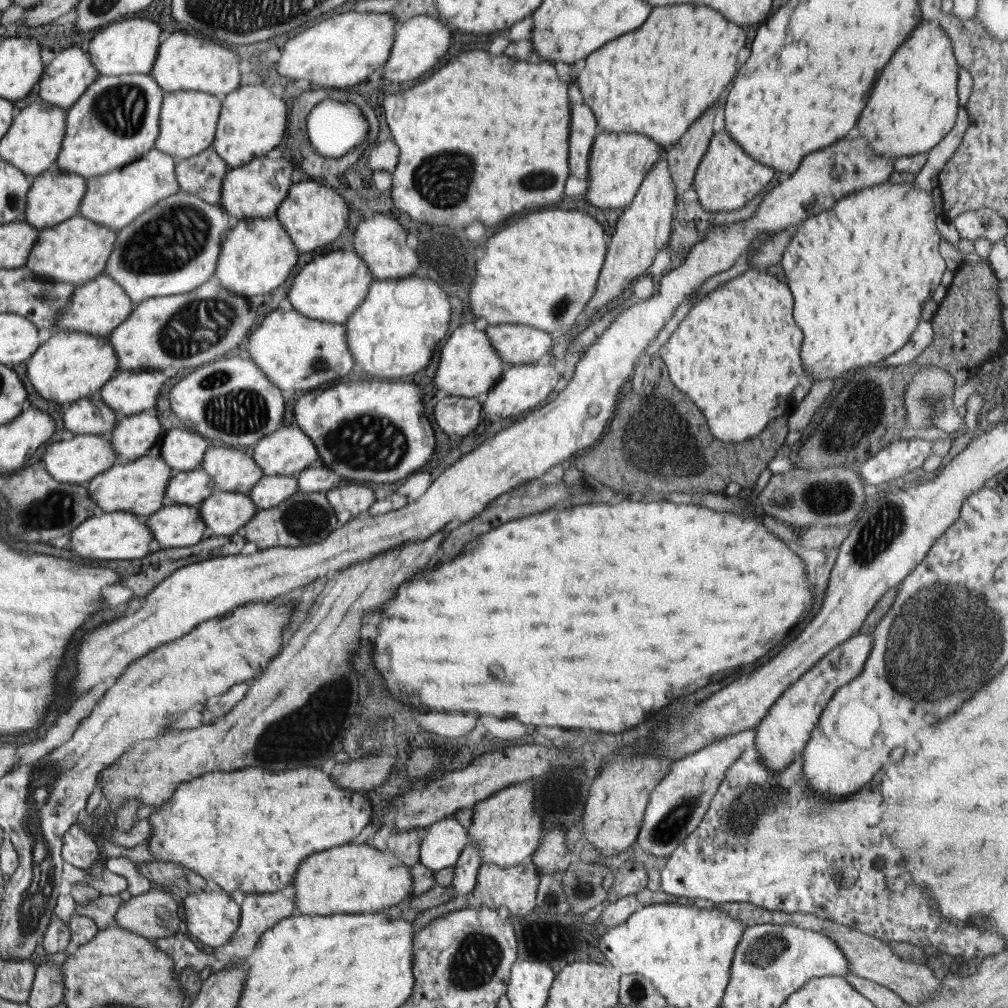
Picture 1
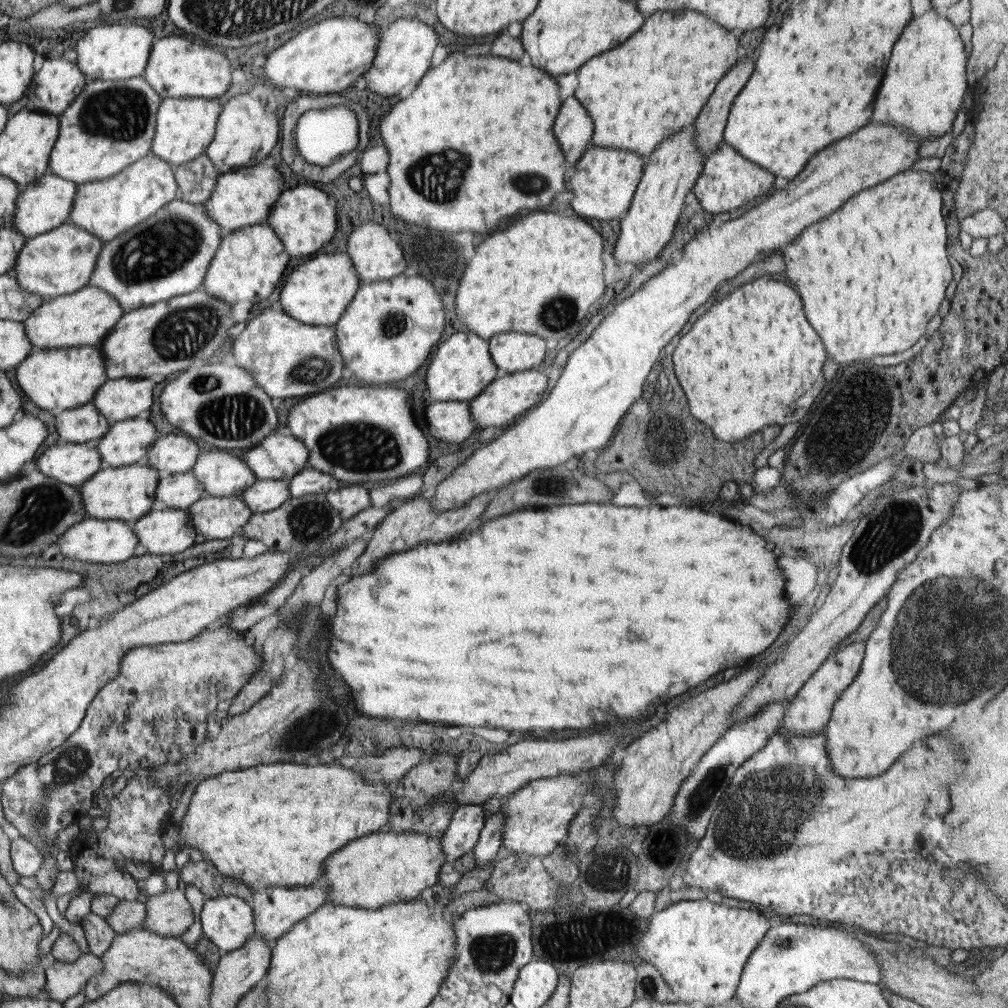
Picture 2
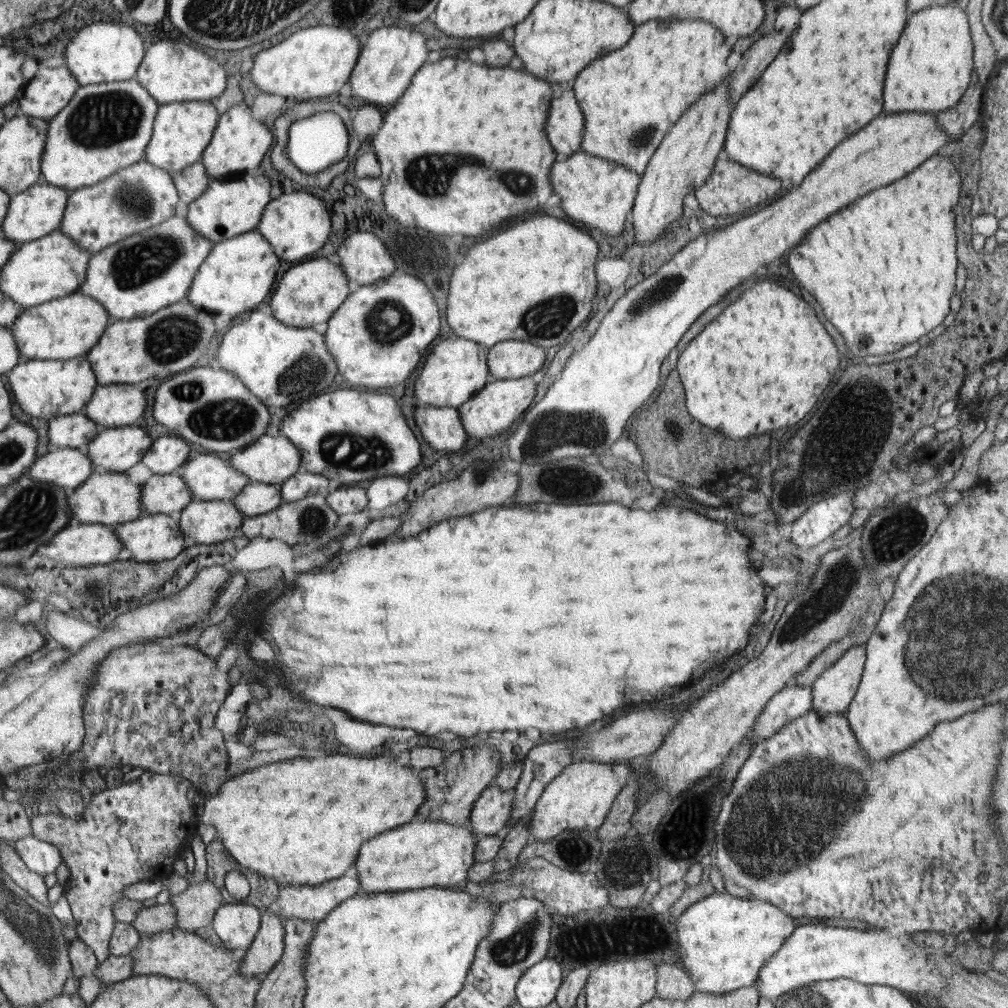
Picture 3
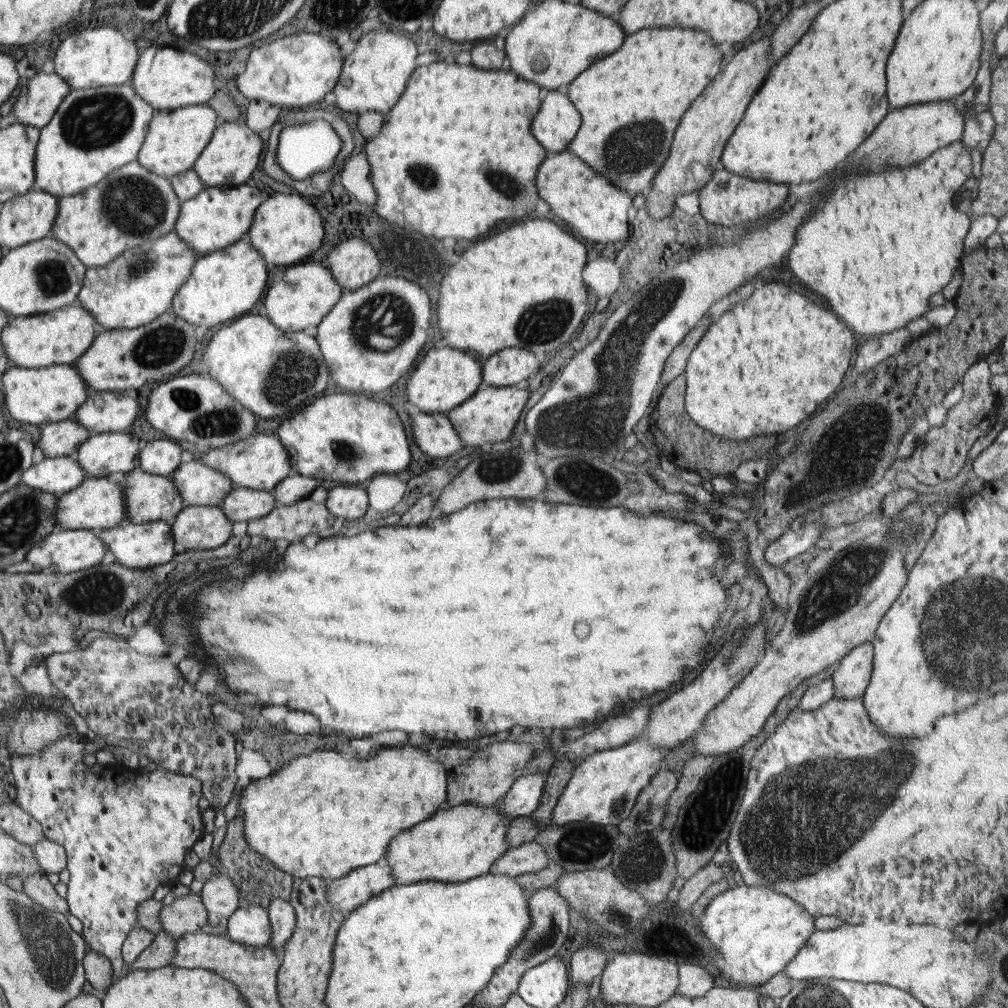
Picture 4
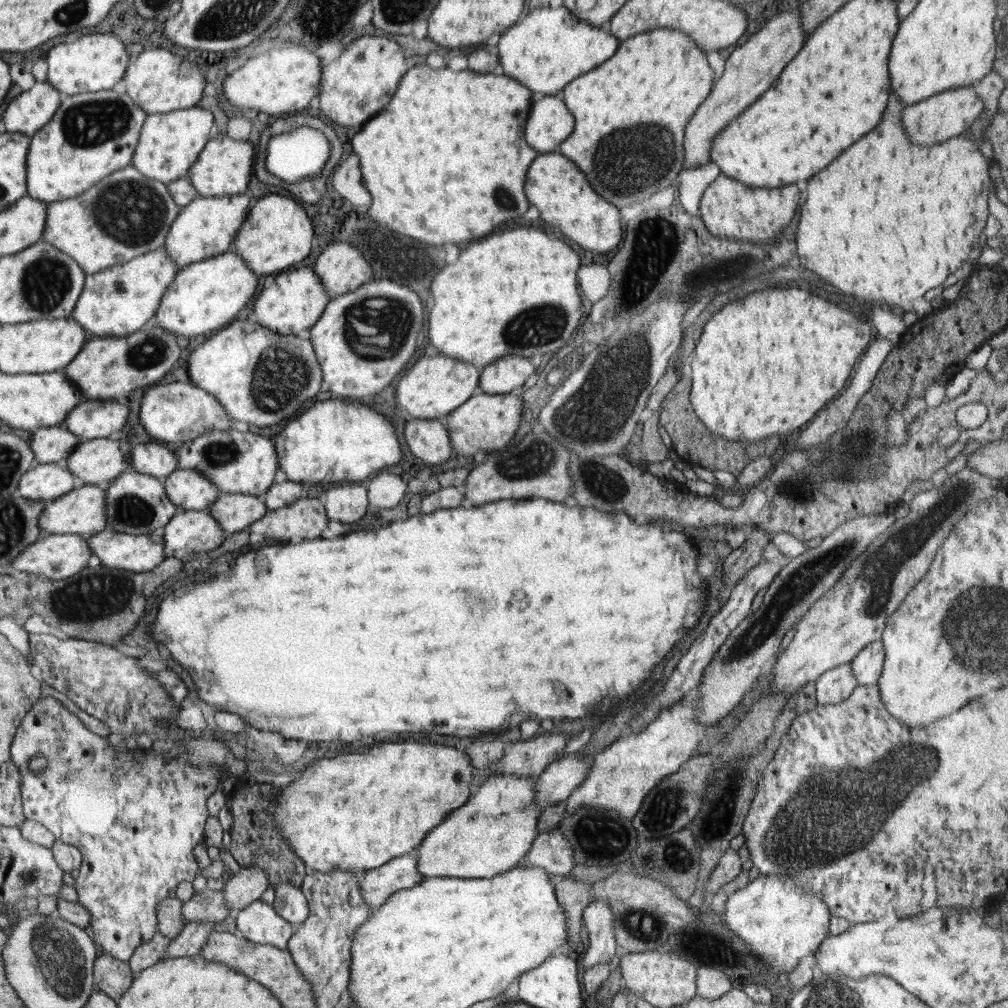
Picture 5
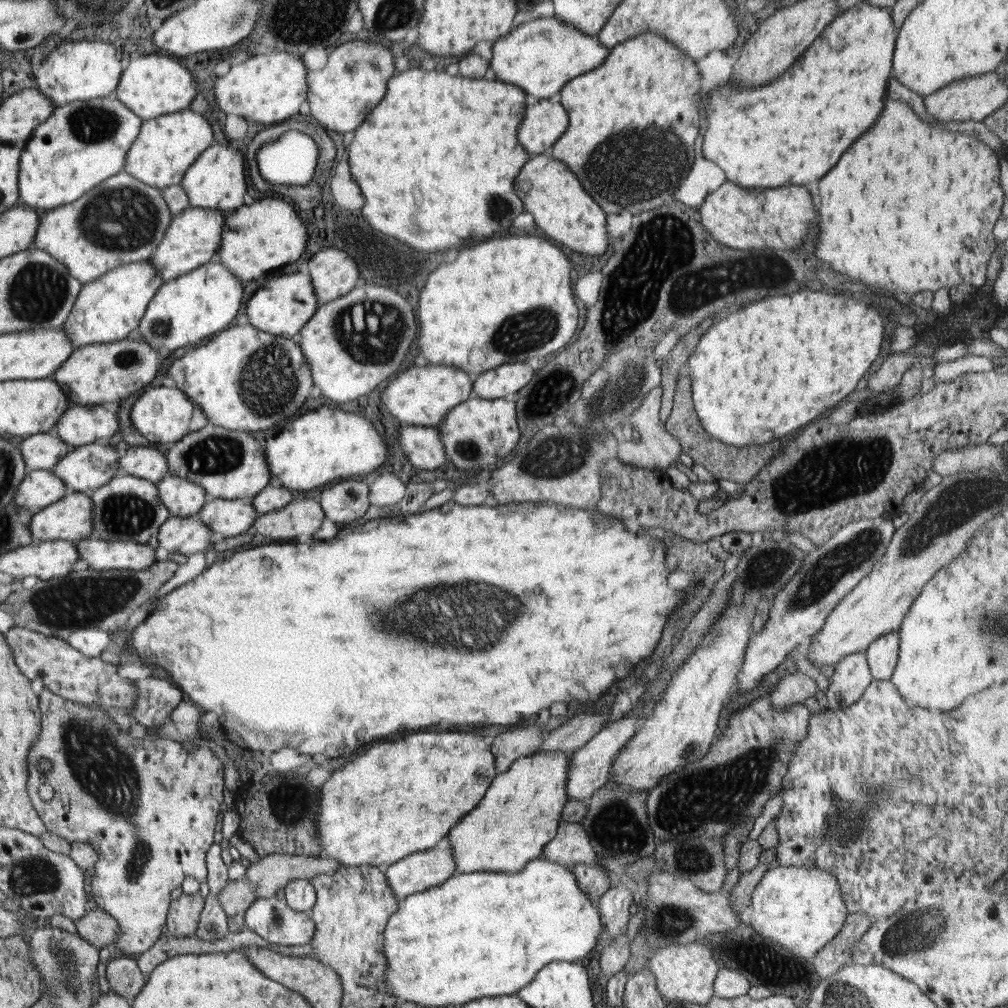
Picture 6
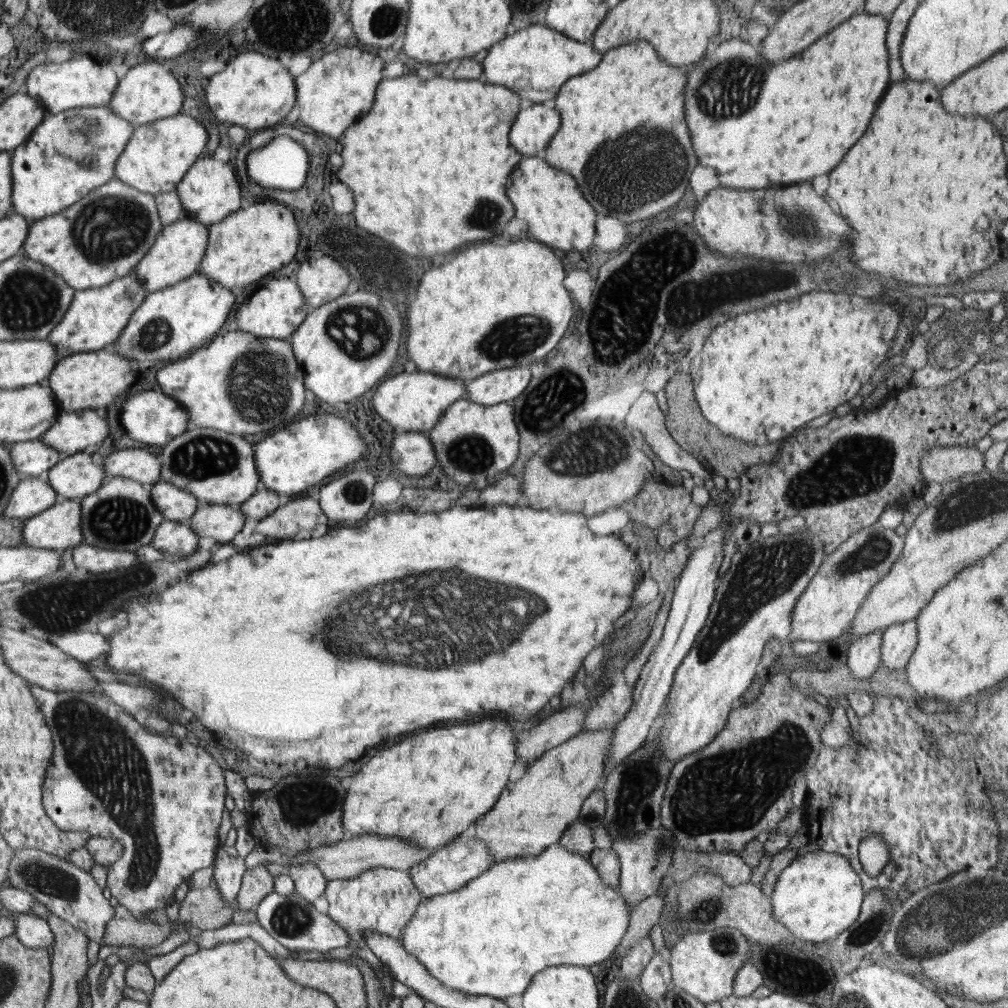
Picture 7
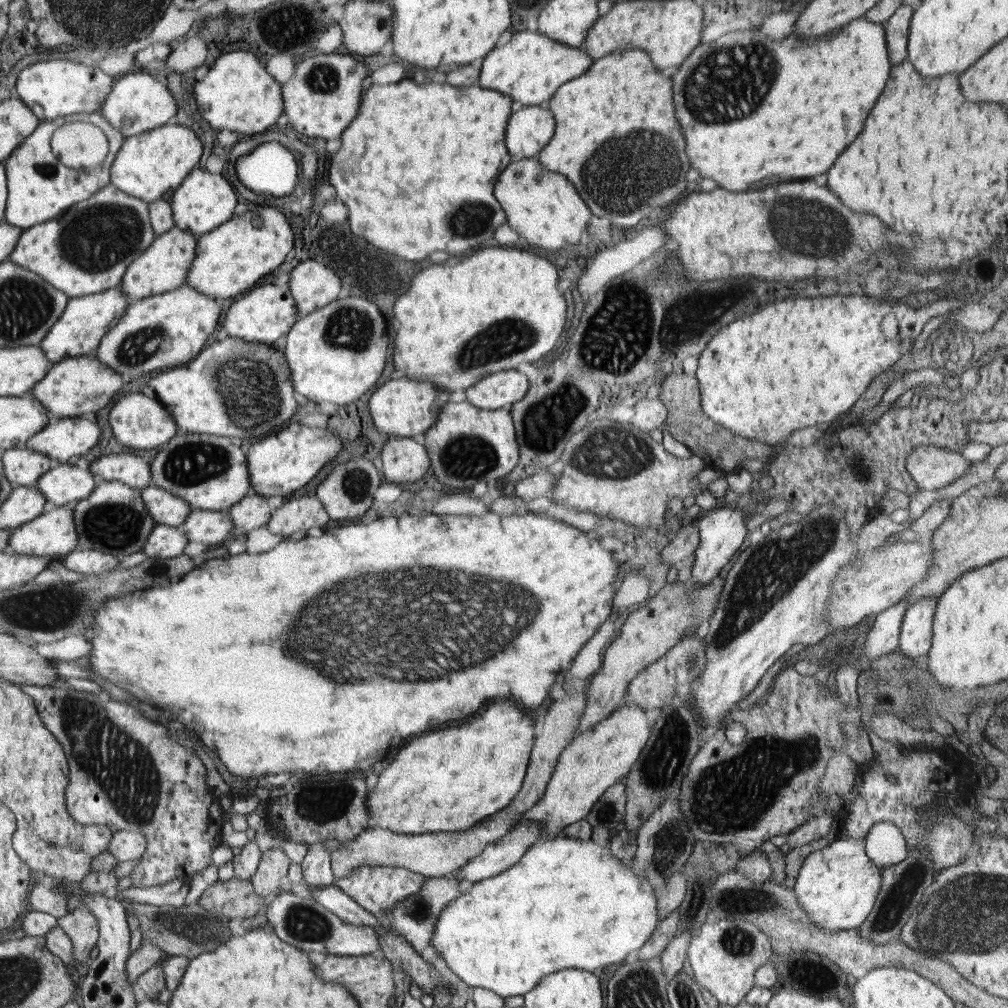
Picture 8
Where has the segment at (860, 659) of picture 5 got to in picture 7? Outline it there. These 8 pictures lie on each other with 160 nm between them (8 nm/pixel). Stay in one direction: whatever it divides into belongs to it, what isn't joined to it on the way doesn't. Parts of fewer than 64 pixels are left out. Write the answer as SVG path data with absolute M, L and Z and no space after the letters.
M917 620L893 624L884 630L881 664L894 672L905 670L918 644Z

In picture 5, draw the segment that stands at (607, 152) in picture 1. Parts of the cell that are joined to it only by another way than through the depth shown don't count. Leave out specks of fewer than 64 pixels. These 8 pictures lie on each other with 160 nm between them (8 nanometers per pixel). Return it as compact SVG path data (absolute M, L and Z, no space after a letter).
M559 152L543 153L528 168L524 192L528 196L530 206L540 211L540 218L546 224L558 228L566 238L574 240L586 250L610 252L622 240L620 211L602 199L592 189L591 184L578 167Z

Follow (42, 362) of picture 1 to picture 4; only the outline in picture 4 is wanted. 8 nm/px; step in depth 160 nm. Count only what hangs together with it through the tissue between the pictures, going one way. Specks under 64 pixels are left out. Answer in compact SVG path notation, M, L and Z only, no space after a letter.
M54 364L44 368L10 366L1 379L7 414L14 420L38 426L73 418L90 393L74 364Z

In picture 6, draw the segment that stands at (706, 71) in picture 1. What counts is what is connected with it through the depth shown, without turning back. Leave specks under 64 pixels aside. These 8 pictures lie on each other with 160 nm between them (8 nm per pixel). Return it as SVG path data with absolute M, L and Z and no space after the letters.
M646 32L617 44L609 50L606 60L598 68L576 76L562 87L560 103L568 113L569 123L566 132L563 132L562 136L551 146L549 154L556 160L567 164L567 167L580 180L584 191L604 210L606 215L621 214L625 211L638 214L638 212L644 212L644 210L658 208L662 204L674 202L674 193L678 191L680 183L692 168L702 120L700 118L700 98L703 98L704 94L701 90L700 73L694 64L695 61L686 56L686 53L681 48L678 48L659 34Z

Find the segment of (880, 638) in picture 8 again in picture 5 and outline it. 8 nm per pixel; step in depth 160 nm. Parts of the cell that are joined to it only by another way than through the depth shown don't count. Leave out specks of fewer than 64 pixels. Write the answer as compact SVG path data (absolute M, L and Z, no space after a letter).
M844 663L828 670L815 681L818 705L841 704L852 695L858 682L852 676L852 665Z

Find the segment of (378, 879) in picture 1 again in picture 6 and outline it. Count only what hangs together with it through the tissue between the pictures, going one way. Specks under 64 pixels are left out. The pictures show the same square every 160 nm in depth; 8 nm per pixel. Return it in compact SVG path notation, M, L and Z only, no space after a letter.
M546 752L517 758L509 770L497 773L478 807L450 829L449 838L456 875L471 872L513 873L542 856L546 844L562 822L573 753Z

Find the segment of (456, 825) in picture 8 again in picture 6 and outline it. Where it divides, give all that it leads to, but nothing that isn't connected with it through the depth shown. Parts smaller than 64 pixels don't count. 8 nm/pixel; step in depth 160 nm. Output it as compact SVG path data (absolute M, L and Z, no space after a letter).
M424 732L410 734L404 740L378 744L368 754L354 758L336 770L321 788L317 835L321 842L320 857L339 860L344 866L394 864L410 854L428 850L446 837L450 829L484 798L497 775L495 756L484 736L472 732Z

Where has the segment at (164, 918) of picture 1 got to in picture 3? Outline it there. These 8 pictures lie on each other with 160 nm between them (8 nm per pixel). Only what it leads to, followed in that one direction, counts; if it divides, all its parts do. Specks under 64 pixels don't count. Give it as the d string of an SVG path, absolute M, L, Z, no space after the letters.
M192 882L180 894L173 895L171 905L176 907L177 923L173 928L194 932L197 928L211 926L215 912L223 905L224 896L212 882Z

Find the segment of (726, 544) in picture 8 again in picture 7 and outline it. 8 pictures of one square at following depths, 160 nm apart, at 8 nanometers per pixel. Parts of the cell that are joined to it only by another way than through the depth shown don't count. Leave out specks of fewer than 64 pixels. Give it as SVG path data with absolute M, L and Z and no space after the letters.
M723 525L711 530L704 536L703 545L691 551L691 555L681 572L678 586L674 589L663 636L650 653L648 661L644 664L640 677L634 686L634 701L630 703L632 704L630 711L614 728L612 747L610 747L611 754L607 758L605 768L608 773L617 765L617 762L630 756L632 752L635 752L645 743L650 732L650 726L654 724L654 720L663 711L668 694L672 689L674 674L680 667L680 663L689 654L698 633L706 624L718 585L718 569L722 564L724 546L726 546L726 528Z

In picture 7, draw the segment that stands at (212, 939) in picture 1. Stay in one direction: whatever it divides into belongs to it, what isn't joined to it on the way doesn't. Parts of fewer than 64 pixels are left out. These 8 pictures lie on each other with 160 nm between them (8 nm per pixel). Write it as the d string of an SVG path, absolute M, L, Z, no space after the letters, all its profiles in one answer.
M272 891L255 908L258 922L262 928L268 931L278 942L289 951L318 951L326 953L333 948L349 946L350 935L334 919L324 913L320 913L311 902L302 898L294 892L290 896L282 896L276 891Z

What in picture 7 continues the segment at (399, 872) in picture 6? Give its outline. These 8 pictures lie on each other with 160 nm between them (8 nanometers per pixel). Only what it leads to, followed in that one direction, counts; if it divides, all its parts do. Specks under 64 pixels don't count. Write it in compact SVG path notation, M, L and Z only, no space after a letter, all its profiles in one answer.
M465 831L446 846L436 849L431 856L413 866L408 872L423 898L427 898L462 888L467 882L486 872L494 863L495 856L489 851L489 846L470 831Z

